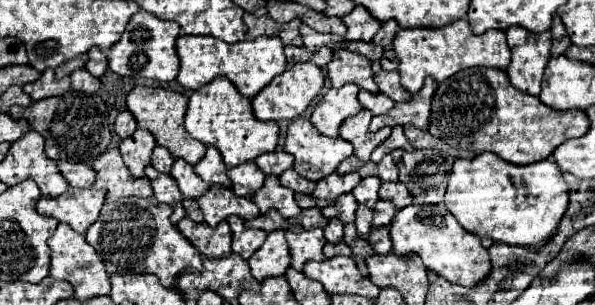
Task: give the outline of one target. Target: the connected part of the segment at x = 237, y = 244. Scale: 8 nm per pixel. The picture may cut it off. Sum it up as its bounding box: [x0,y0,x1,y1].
[228,216,266,260]

